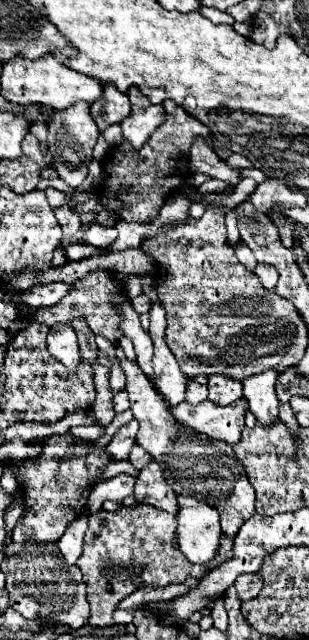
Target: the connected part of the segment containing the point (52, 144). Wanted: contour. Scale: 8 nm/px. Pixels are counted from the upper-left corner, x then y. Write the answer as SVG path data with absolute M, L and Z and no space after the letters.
M77 103L65 111L51 111L51 115L53 119L49 123L49 149L53 151L53 157L61 157L53 161L53 167L65 183L77 187L79 183L83 183L83 179L89 173L89 163L93 159L93 147L99 137L97 123L93 121L89 113L89 103Z

